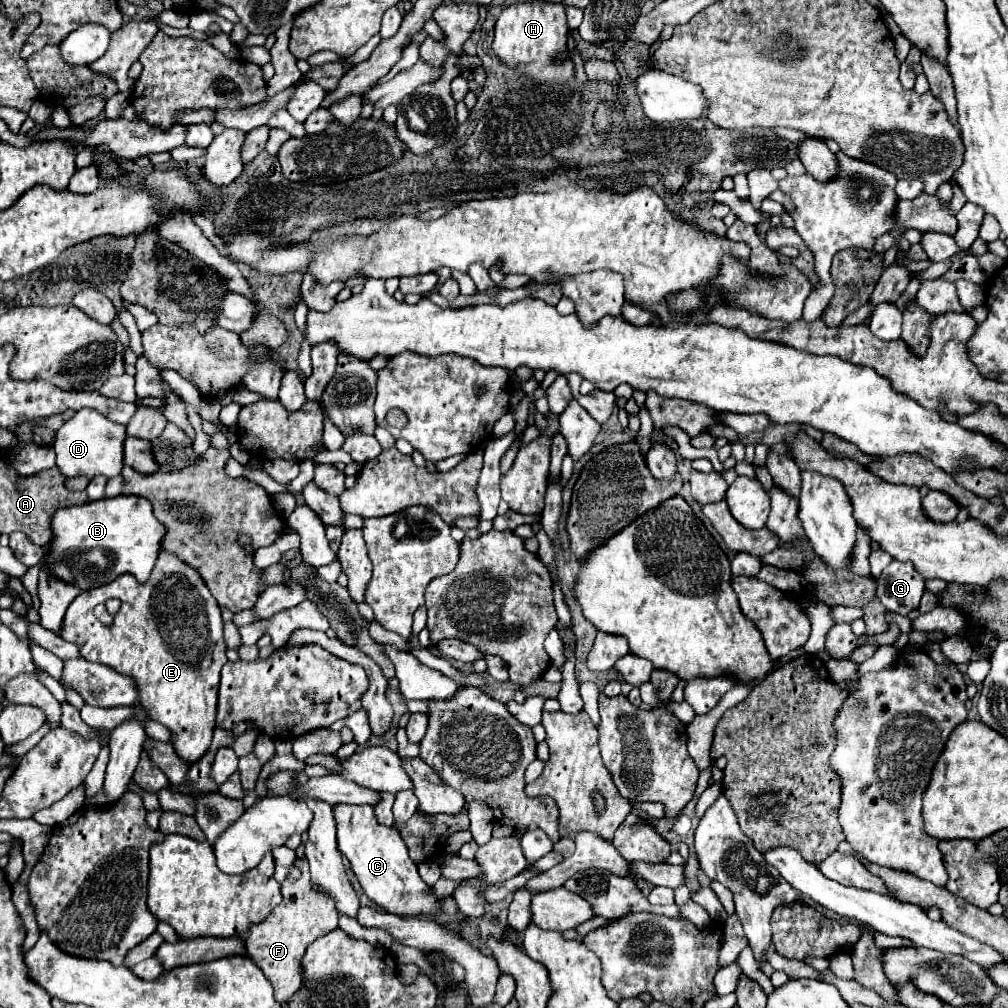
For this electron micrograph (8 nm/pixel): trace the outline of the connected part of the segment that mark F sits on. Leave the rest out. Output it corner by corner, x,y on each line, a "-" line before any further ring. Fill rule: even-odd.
297,858
295,866
291,866
289,878
281,884
283,902
261,922
249,928
245,938
247,954
261,966
261,970
271,980
275,990
275,998
281,1004
287,1004
291,994
295,994
301,986
301,958
311,942
339,928
339,910
335,902
321,890
313,888
309,876
309,862
305,858

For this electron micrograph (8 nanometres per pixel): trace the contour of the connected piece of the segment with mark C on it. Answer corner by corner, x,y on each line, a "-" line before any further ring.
337,804
333,806
337,820
337,846
339,852
349,860
351,870
355,872
363,892
387,912
397,916
437,916
439,914
439,898
431,894
431,886
427,886
415,862
409,858
407,846
395,828
381,826
373,814
371,806
349,806

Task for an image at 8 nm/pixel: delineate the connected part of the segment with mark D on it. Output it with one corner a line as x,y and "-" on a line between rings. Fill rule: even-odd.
81,408
73,414
59,430
53,442
53,450
57,452
57,466
67,478
75,476
105,476
113,478
121,474
123,468
123,442
125,442
125,428
107,420
93,408

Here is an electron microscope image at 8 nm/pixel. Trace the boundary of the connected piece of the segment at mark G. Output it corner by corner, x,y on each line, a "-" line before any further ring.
893,560
877,578
877,598
887,610
907,616
919,608
925,592
925,578
913,568
911,562

